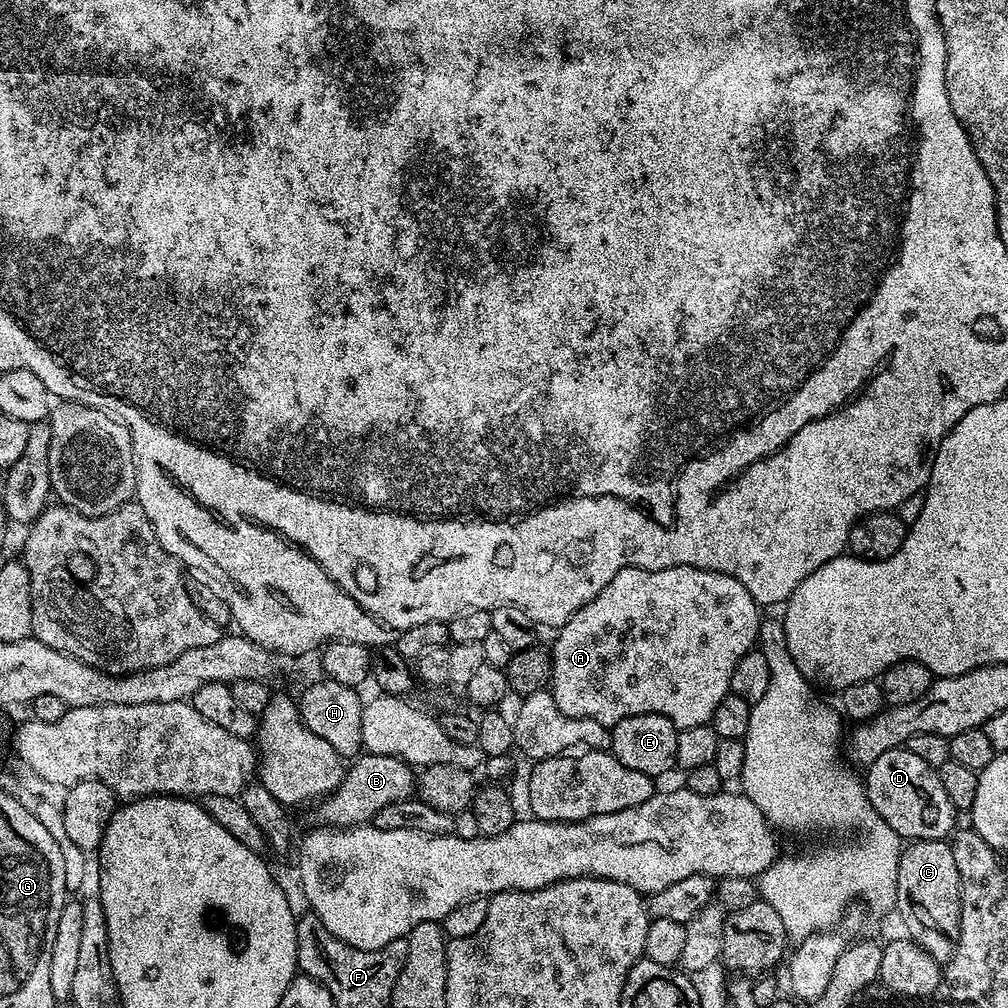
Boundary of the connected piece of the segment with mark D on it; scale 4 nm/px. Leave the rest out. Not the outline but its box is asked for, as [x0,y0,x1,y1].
[866,747,958,841]

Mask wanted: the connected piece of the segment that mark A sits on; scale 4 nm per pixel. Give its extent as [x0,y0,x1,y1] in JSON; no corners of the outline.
[550,566,762,730]

